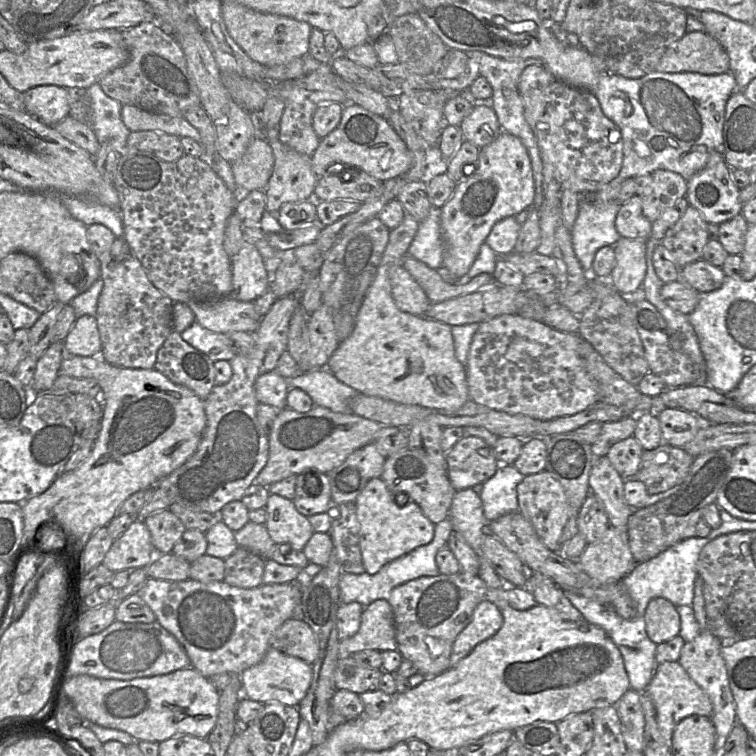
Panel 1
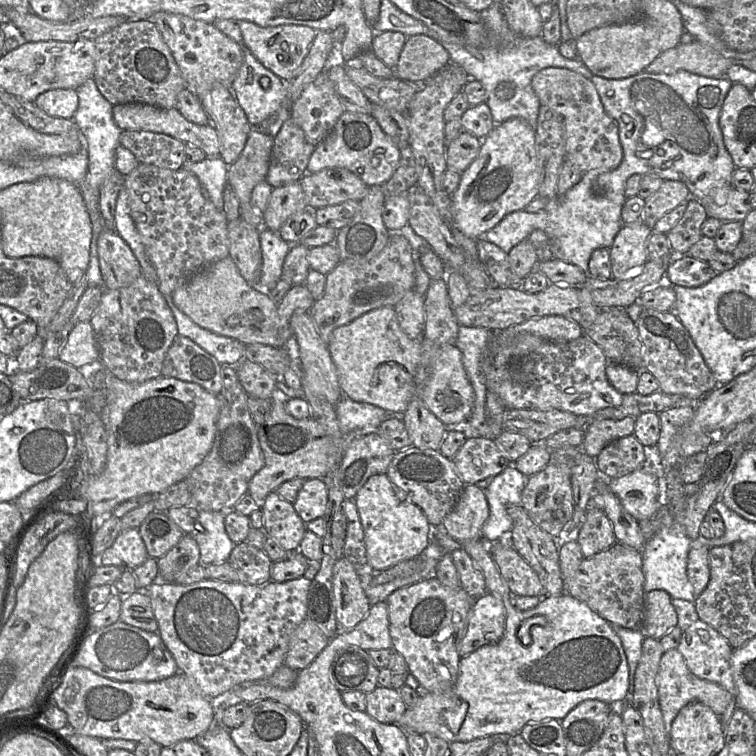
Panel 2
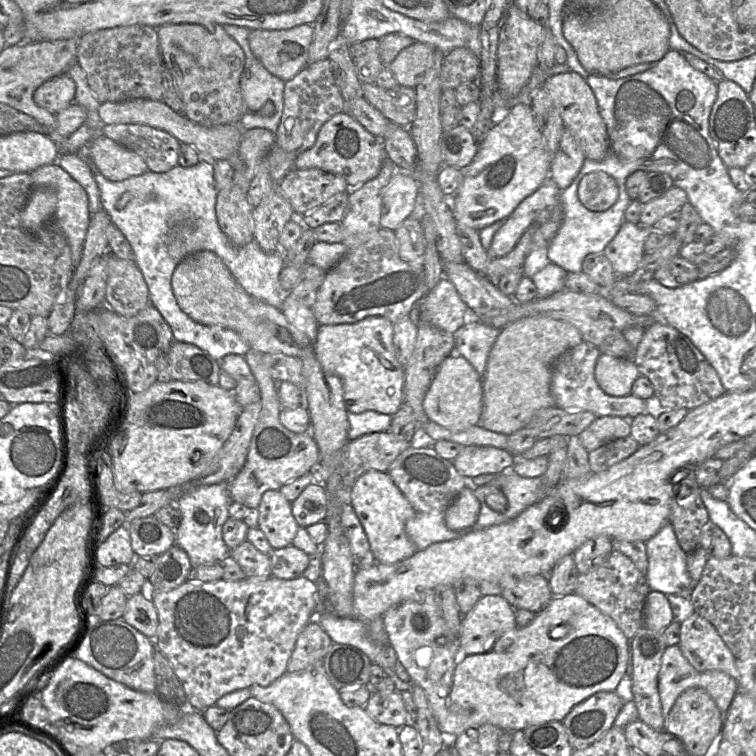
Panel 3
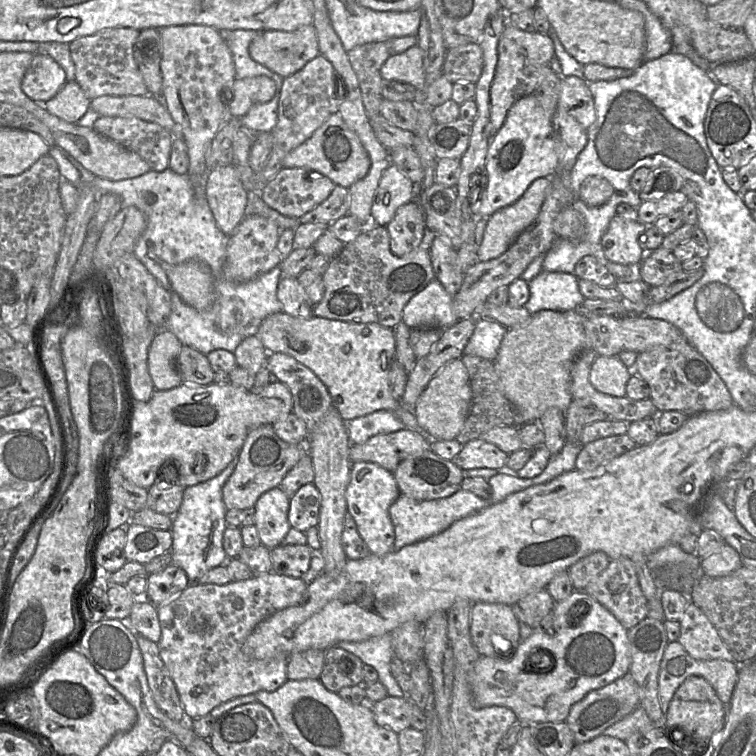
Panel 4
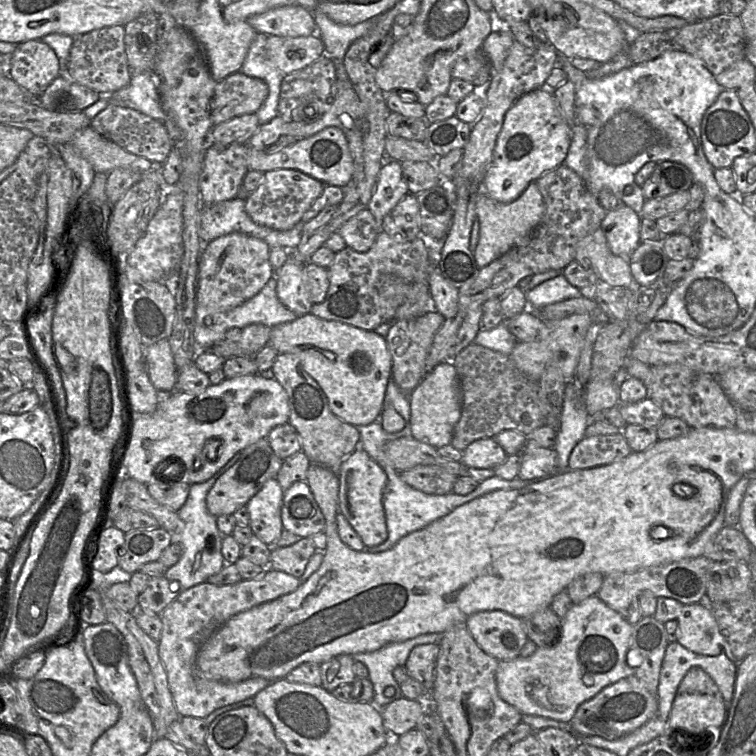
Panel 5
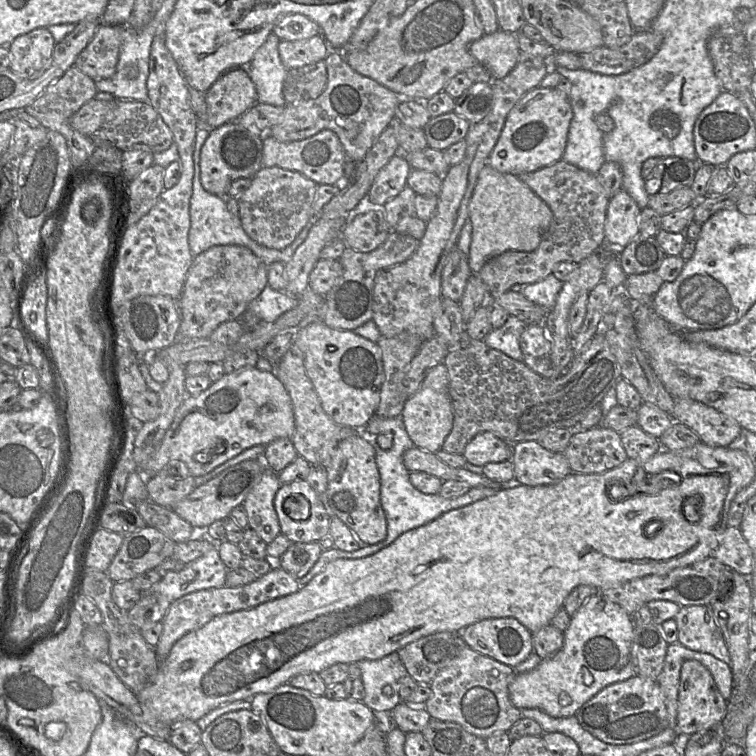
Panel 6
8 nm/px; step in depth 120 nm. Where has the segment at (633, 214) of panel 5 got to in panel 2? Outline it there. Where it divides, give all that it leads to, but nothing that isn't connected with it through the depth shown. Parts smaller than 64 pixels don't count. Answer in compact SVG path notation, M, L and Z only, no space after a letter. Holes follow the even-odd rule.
M646 224L624 225L610 247L612 278L629 279L648 261L648 241L653 230Z

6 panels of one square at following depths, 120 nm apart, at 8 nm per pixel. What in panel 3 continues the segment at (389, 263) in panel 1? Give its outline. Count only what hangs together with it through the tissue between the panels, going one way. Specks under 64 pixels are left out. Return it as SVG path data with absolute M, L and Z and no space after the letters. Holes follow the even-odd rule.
M368 316L352 324L319 325L313 352L326 373L340 378L348 412L357 414L373 410L392 416L404 402L405 369L397 359L394 347L394 324L388 318ZM451 354L437 370L423 401L428 419L451 430L465 430L480 423L483 376L459 354Z

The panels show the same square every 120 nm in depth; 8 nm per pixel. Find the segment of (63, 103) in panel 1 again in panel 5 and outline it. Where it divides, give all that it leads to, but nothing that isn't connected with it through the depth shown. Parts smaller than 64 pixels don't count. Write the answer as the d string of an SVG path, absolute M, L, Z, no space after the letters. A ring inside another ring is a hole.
M41 39L17 45L7 57L7 74L34 96L40 96L61 75L55 52Z

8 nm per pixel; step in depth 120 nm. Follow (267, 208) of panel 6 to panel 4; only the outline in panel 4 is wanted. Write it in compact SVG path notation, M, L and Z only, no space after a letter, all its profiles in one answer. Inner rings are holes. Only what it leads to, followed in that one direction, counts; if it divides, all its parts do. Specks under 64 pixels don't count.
M282 168L260 191L264 203L279 214L299 219L326 200L336 184L305 168Z

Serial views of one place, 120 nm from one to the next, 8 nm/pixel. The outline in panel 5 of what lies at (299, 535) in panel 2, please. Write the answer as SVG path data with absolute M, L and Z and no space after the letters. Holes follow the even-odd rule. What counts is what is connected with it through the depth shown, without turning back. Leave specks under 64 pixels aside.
M276 478L269 479L249 500L249 527L253 534L271 547L283 531L281 509L284 490Z

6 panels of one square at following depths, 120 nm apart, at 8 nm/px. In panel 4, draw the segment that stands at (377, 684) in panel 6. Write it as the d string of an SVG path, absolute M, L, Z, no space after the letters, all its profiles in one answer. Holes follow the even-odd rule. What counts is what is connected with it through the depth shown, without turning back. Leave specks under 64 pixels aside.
M390 633L360 642L342 641L337 647L356 655L364 664L374 667L378 673L378 681L385 686L388 696L406 696L390 672L390 662L394 657Z

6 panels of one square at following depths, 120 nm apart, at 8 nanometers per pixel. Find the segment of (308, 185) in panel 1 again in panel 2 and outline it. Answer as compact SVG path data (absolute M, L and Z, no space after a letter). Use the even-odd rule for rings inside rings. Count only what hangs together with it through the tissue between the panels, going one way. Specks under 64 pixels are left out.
M299 181L273 188L267 206L261 214L262 227L279 232L293 214L305 210L305 195Z

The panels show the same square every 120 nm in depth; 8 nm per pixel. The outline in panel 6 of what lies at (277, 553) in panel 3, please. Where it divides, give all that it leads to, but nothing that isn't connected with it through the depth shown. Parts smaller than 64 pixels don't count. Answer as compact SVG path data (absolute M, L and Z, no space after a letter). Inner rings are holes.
M319 542L292 543L275 565L295 579L304 577L319 559L323 548Z

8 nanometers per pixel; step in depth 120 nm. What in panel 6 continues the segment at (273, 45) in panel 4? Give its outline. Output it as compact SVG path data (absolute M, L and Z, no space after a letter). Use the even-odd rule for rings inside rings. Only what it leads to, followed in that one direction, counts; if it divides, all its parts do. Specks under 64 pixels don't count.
M321 35L298 41L280 40L278 51L287 70L314 64L329 54L328 43Z

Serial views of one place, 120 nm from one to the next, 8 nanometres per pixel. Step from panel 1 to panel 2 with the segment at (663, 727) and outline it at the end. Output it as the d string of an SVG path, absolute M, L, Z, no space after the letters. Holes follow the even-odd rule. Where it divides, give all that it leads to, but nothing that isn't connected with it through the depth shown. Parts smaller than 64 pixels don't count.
M677 648L663 653L657 674L657 688L665 731L668 735L670 734L674 718L685 705L691 702L700 702L709 707L720 717L734 699L734 695L720 685L700 679L692 674L687 668L684 658Z

